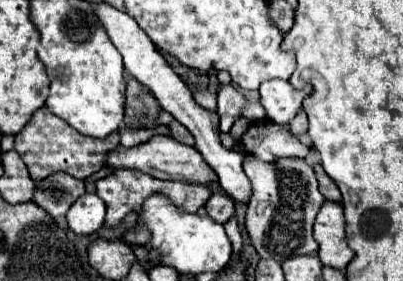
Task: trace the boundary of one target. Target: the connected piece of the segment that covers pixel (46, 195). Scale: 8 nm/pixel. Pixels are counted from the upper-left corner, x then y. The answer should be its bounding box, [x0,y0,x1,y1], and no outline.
[32,171,86,219]

